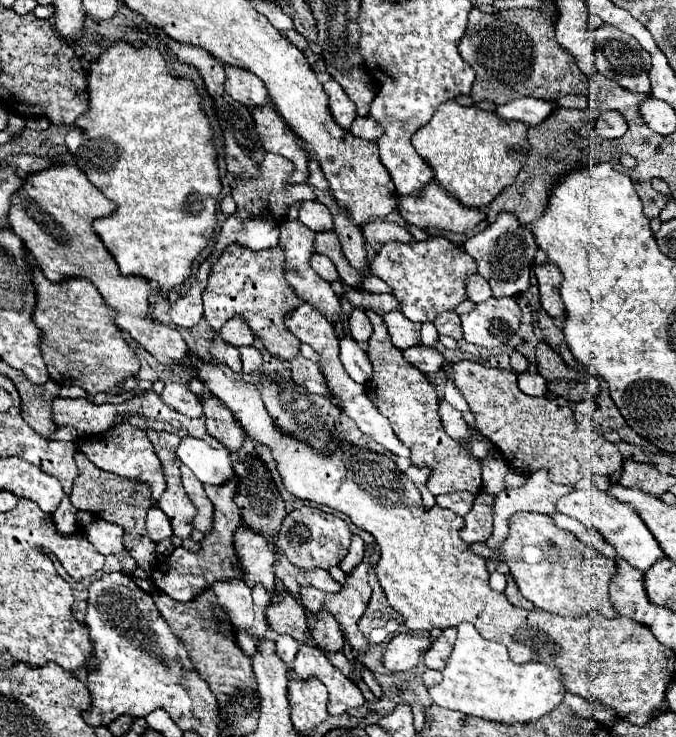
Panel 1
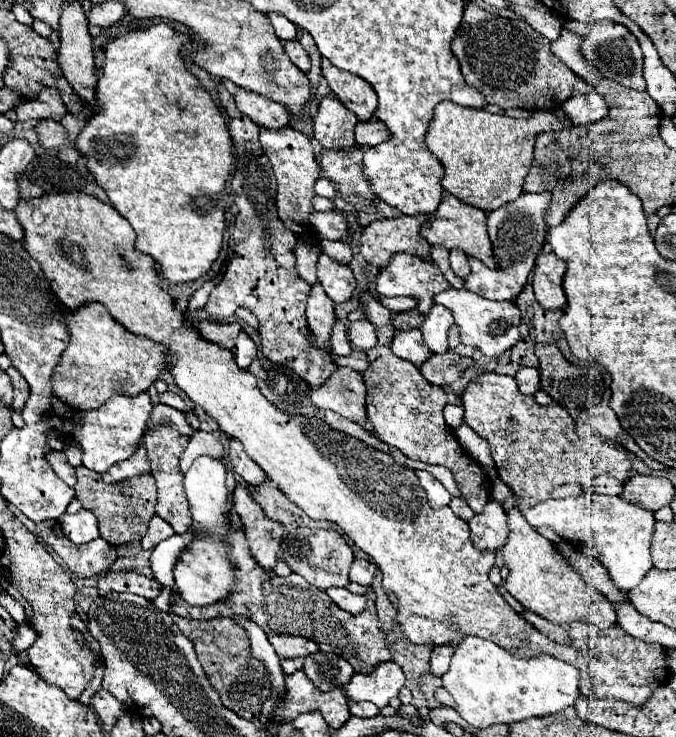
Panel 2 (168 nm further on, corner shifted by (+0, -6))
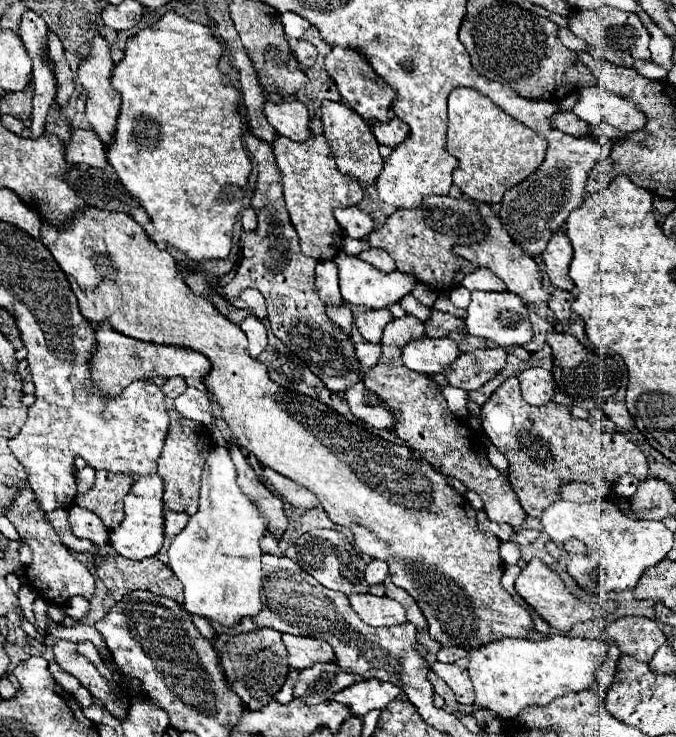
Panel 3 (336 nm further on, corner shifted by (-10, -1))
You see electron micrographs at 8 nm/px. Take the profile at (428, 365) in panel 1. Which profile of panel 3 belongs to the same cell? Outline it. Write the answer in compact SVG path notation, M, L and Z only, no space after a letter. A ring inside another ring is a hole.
M485 348L461 352L457 360L443 370L445 380L463 390L477 390L487 380L491 380L505 366L507 352L503 348Z

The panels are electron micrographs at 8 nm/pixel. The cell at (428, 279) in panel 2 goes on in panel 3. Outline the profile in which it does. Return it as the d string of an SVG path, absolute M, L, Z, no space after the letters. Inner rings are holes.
M343 250L333 258L333 262L337 264L337 270L339 270L339 288L341 288L341 296L345 304L363 304L363 306L379 310L379 308L385 308L387 304L399 302L417 284L417 278L413 274L403 274L399 270L383 274L371 264L359 260L357 256L349 256Z

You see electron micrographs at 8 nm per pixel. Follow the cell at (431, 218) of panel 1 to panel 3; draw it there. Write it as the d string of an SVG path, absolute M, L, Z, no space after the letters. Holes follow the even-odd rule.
M475 202L475 206L479 208L479 216L483 218L485 222L485 228L487 228L487 234L481 242L475 242L475 244L469 244L469 246L455 246L453 252L477 266L485 266L489 270L493 270L505 284L511 292L515 292L517 296L523 298L523 302L541 302L541 300L547 300L549 294L543 290L541 286L541 272L539 272L539 266L533 258L529 256L523 256L523 250L519 250L519 246L511 240L511 236L505 232L505 228L501 226L497 214L491 210L489 204L483 204L483 202Z

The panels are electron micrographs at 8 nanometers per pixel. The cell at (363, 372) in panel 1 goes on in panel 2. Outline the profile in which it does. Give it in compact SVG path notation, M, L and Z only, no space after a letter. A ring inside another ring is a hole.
M337 321L333 325L333 331L331 331L331 349L333 353L337 355L349 355L353 349L347 341L347 333L345 333L345 325L341 321Z

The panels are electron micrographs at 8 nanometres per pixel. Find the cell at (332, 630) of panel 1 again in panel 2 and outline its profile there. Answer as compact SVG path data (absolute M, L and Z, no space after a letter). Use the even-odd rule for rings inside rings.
M321 651L305 657L301 669L311 679L311 683L317 685L319 691L331 691L343 687L353 677L353 667L349 667L347 661L343 661L341 657L337 659L337 655L333 653L327 655Z

